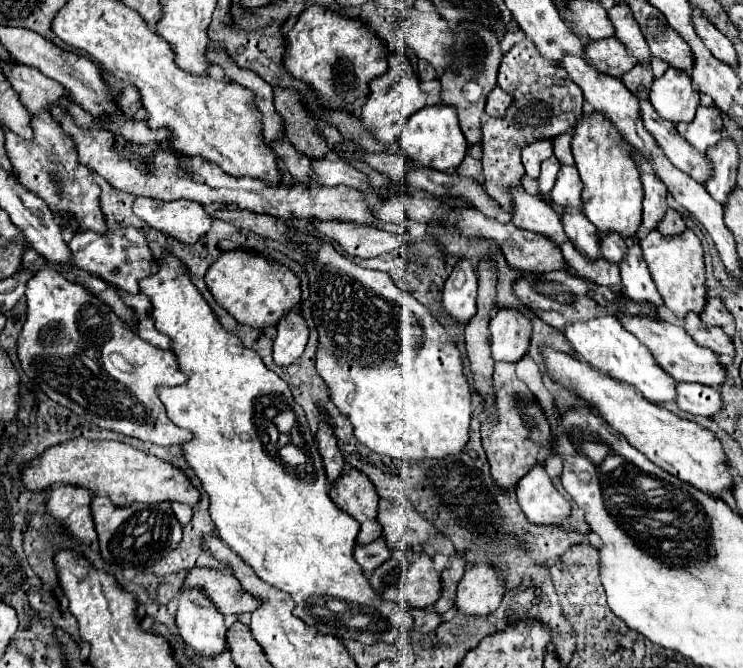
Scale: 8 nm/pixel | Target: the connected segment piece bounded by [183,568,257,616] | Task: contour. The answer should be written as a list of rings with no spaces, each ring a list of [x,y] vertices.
[[[193,568],[187,572],[183,586],[199,588],[223,616],[241,616],[257,608],[257,598],[249,598],[249,594],[241,590],[241,584],[227,570],[219,572],[209,568]]]

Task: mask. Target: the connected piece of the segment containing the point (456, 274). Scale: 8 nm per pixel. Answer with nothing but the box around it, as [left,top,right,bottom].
[443,260,477,326]

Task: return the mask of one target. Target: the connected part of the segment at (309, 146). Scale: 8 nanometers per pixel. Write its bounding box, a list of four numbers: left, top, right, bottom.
[275,88,343,158]

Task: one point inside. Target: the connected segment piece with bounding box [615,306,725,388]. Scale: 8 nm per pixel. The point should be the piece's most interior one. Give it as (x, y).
(673, 349)

